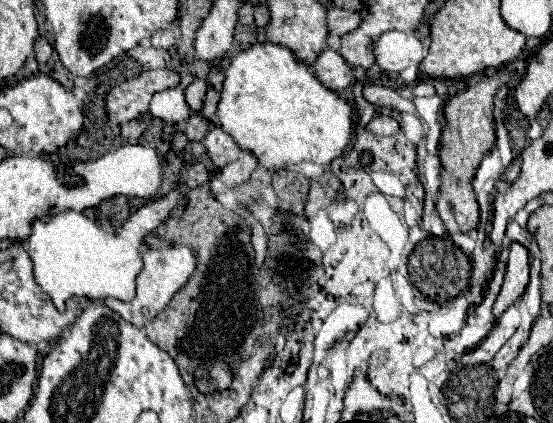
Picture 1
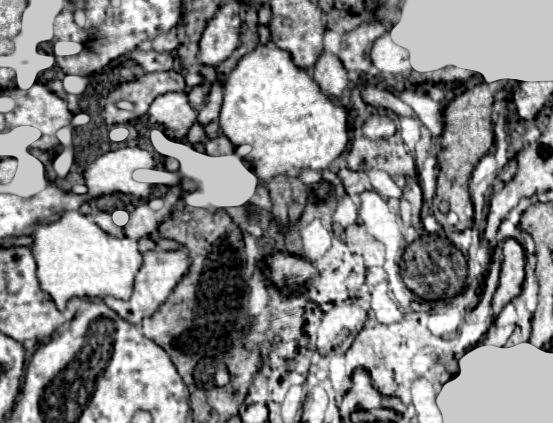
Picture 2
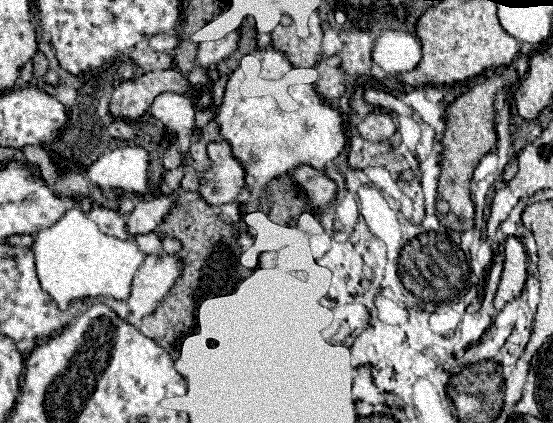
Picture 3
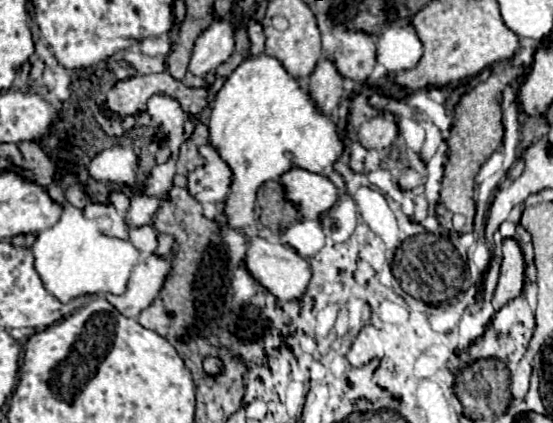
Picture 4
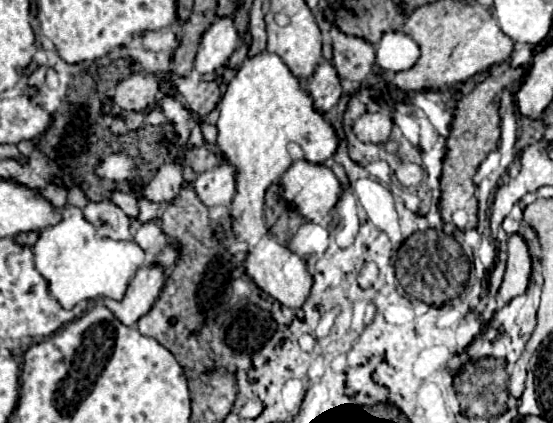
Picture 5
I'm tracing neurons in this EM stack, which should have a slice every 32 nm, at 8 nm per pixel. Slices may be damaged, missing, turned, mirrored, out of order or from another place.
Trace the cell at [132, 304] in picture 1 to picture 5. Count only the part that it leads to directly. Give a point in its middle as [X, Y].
[147, 284]

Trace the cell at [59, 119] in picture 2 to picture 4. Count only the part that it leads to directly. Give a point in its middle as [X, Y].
[24, 117]

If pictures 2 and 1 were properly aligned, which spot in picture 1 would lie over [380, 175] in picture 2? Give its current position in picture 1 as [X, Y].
[383, 173]

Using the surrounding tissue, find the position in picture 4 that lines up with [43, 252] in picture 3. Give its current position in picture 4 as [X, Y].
[43, 253]

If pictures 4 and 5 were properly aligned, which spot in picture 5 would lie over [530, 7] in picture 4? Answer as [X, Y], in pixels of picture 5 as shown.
[527, 12]

